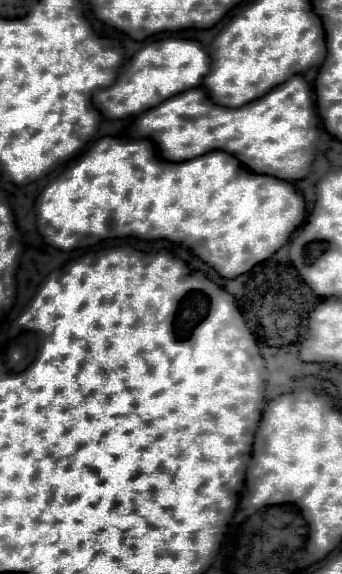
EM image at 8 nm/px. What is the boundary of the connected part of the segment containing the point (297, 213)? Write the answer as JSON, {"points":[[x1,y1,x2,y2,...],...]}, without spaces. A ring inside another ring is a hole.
{"points":[[104,137,42,191,36,211,39,233,58,249,74,250,78,244,86,249,109,237,134,237,144,241,166,239,195,249,195,255,211,265,221,277,235,279,269,259,287,243,289,235,305,217,305,199,291,181,253,173,241,165,235,155,225,151,211,151,189,161,171,163,159,155,149,139]]}

